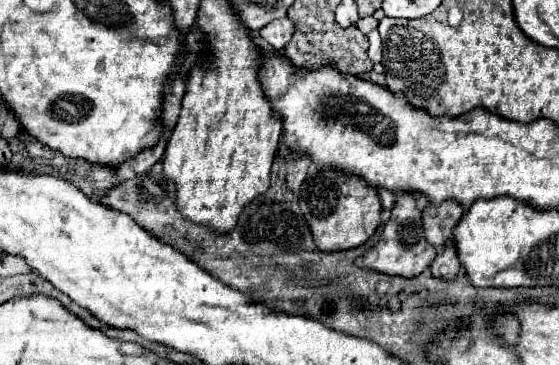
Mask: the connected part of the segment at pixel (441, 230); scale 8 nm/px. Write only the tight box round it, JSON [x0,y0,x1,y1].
[423,202,463,248]

